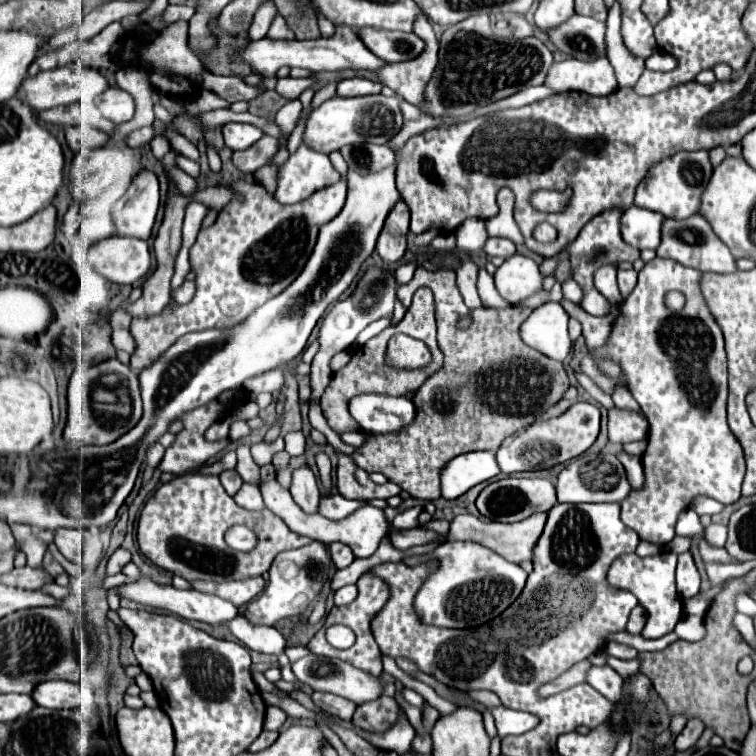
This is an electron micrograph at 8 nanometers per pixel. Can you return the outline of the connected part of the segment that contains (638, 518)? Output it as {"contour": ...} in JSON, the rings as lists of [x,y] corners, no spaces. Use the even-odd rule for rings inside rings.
{"contour":[[[654,258],[646,262],[638,274],[636,288],[618,306],[618,316],[612,324],[612,332],[606,344],[596,350],[590,350],[580,364],[580,372],[592,378],[594,384],[608,396],[614,392],[614,388],[626,386],[650,422],[648,448],[642,458],[646,486],[638,492],[632,490],[620,506],[622,522],[632,528],[642,540],[658,546],[666,546],[674,538],[676,518],[680,510],[688,508],[694,496],[710,496],[722,504],[734,504],[740,498],[740,484],[746,472],[743,449],[730,432],[727,422],[728,370],[727,356],[724,354],[724,336],[704,304],[698,280],[698,270],[686,268],[674,260]],[[672,290],[682,292],[686,298],[684,308],[678,312],[672,312],[664,302],[666,294]],[[598,360],[614,360],[620,366],[622,376],[604,376],[604,372],[598,368]]]}

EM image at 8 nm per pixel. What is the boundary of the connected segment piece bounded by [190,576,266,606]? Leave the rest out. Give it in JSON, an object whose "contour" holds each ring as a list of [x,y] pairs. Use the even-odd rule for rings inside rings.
{"contour":[[[262,576],[246,578],[246,580],[236,580],[236,582],[204,582],[204,580],[190,582],[192,588],[202,590],[202,592],[218,594],[220,598],[230,600],[234,606],[248,604],[254,596],[258,596],[264,590],[264,584],[266,582],[264,582]]]}

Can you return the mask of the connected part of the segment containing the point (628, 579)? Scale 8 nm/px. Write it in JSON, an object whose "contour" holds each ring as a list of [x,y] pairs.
{"contour":[[[661,552],[658,556],[640,558],[636,554],[624,554],[616,558],[616,562],[610,566],[608,572],[608,584],[614,588],[622,588],[632,592],[640,606],[644,606],[648,620],[642,630],[644,638],[660,638],[674,630],[676,622],[684,616],[682,610],[682,598],[678,596],[675,582],[675,570],[678,556],[672,552]]]}

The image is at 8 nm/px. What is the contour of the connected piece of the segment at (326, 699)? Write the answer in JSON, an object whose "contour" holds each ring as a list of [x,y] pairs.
{"contour":[[[314,692],[312,702],[316,706],[320,706],[324,712],[328,712],[332,716],[340,716],[342,720],[350,720],[356,710],[356,704],[352,700],[346,700],[346,698],[328,694],[328,692]]]}

